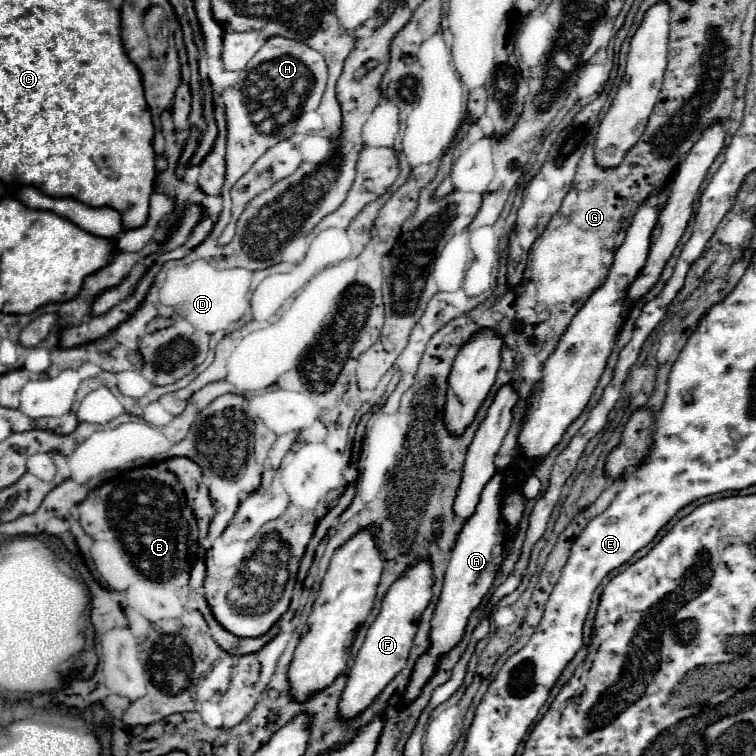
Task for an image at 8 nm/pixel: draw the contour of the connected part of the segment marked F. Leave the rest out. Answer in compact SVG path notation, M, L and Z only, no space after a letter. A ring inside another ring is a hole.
M428 558L418 560L416 564L408 566L388 588L384 600L382 600L382 610L376 616L376 620L370 624L366 640L354 660L354 666L348 676L348 684L342 692L340 700L340 716L342 718L354 718L362 710L366 710L372 700L384 690L384 686L404 668L408 660L408 652L420 622L422 612L430 604L432 598L432 562Z

